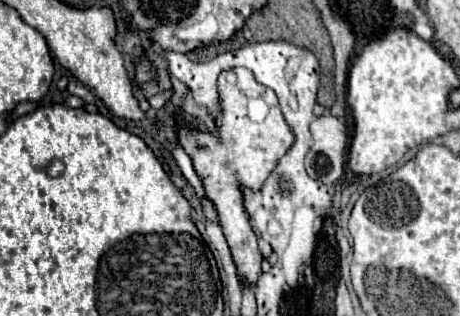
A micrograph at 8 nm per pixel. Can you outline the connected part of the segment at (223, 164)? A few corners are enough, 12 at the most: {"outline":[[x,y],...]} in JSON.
{"outline":[[244,67],[218,75],[212,131],[174,113],[252,285],[262,255],[244,209],[292,147],[276,93]]}

